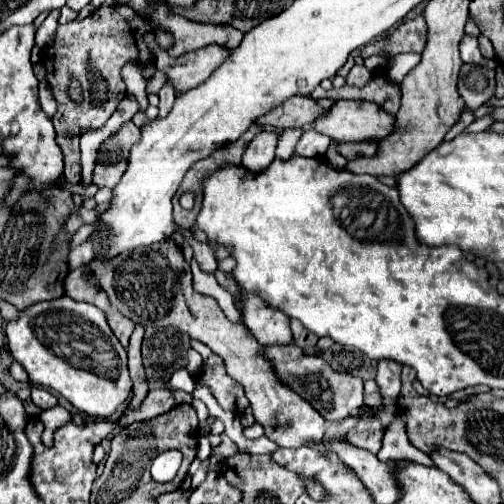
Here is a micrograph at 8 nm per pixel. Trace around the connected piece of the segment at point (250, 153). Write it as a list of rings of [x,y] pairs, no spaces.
[[[268,131],[258,133],[246,147],[246,153],[242,155],[242,167],[250,173],[264,171],[274,161],[276,143],[278,143],[276,133],[268,133]]]

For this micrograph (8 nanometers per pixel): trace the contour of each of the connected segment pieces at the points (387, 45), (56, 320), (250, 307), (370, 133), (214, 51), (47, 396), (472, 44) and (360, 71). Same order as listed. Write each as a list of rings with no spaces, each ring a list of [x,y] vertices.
[[[416,17],[412,21],[404,21],[400,23],[400,27],[396,27],[388,37],[382,37],[374,43],[368,43],[362,49],[362,57],[372,57],[372,55],[380,55],[380,53],[388,53],[388,55],[398,55],[398,53],[422,53],[424,45],[426,45],[426,21],[424,17]]]
[[[66,295],[58,299],[34,303],[32,307],[26,307],[24,311],[20,311],[18,319],[6,321],[6,337],[8,337],[8,347],[14,359],[26,369],[28,377],[36,385],[58,391],[80,413],[86,413],[88,417],[106,419],[130,397],[132,379],[128,375],[126,351],[120,345],[120,341],[114,337],[112,329],[108,327],[104,313],[90,303],[78,303]]]
[[[242,293],[240,299],[242,323],[250,329],[260,345],[288,345],[292,343],[292,331],[288,325],[288,315],[270,307],[256,293]]]
[[[344,99],[320,117],[314,127],[334,141],[382,141],[396,131],[396,117],[372,101]]]
[[[147,33],[144,40],[154,51],[156,69],[166,75],[168,83],[172,83],[176,91],[188,91],[204,83],[212,75],[212,71],[228,57],[228,51],[212,45],[212,47],[184,53],[182,57],[174,59],[158,47],[153,33]]]
[[[34,387],[32,389],[32,401],[40,409],[48,409],[48,407],[54,407],[56,405],[56,397],[52,393],[48,393],[46,389],[40,389],[40,387]]]
[[[464,37],[462,39],[462,43],[460,43],[460,55],[462,55],[462,61],[464,63],[482,63],[482,65],[486,65],[486,67],[496,67],[498,63],[496,61],[486,61],[482,55],[480,55],[480,51],[478,51],[478,39],[476,37]]]
[[[354,65],[346,77],[346,83],[354,87],[364,87],[372,77],[372,71],[368,71],[364,65]]]

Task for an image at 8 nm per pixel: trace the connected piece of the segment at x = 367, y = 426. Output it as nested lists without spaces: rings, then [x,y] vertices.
[[[362,419],[356,425],[356,431],[350,431],[344,441],[376,455],[382,447],[382,437],[384,429],[380,427],[380,423],[376,423],[376,419]]]

